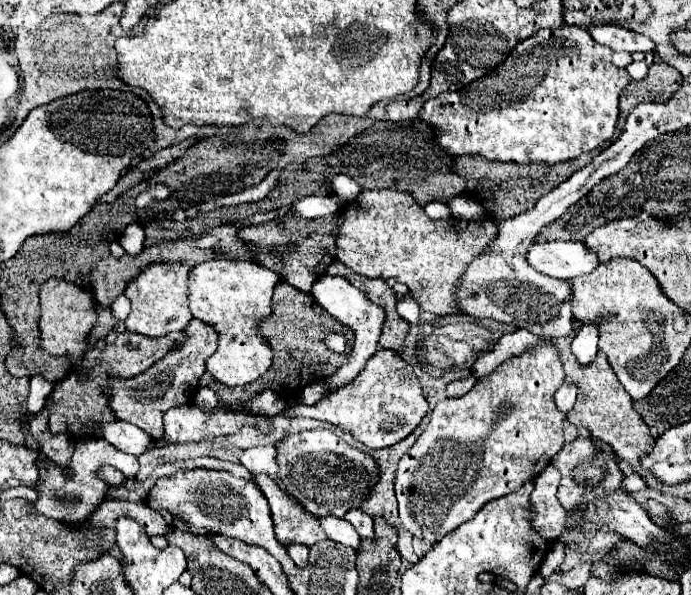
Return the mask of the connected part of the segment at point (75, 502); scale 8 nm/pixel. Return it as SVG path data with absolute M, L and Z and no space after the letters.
M102 439L80 441L66 467L58 467L58 463L52 463L50 459L36 459L40 477L38 477L38 483L34 485L34 489L38 491L38 499L36 499L36 503L32 503L30 513L48 515L50 519L60 521L68 527L86 525L90 515L96 511L96 507L106 501L106 493L110 491L110 485L102 477L98 477L98 471L106 463L110 467L114 467L116 471L120 471L122 475L126 475L126 479L134 479L138 473L138 459L134 455L122 453Z

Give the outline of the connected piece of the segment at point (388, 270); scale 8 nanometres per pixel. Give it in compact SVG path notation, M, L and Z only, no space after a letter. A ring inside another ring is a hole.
M394 189L380 191L360 191L360 195L346 205L342 221L338 225L336 235L336 259L350 267L354 273L360 273L370 279L390 279L394 277L398 283L408 287L410 297L420 305L422 311L430 311L434 315L448 315L454 311L454 293L460 275L466 271L468 263L478 257L486 245L494 239L494 223L486 221L478 225L474 221L462 221L456 217L450 219L430 219L422 207L416 205L412 195Z

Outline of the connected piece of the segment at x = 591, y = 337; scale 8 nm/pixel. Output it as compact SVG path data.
M598 323L584 325L572 341L572 353L576 355L580 365L590 363L596 357L596 351L598 351L596 343L598 343Z

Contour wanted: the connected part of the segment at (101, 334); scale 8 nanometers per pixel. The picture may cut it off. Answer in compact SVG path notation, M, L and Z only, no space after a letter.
M96 305L96 311L98 311L98 321L96 321L94 331L92 331L92 335L90 335L92 345L94 345L98 339L104 339L104 337L118 325L118 319L114 319L114 315L110 313L110 309Z

